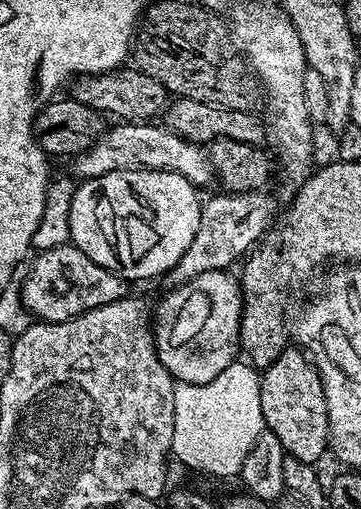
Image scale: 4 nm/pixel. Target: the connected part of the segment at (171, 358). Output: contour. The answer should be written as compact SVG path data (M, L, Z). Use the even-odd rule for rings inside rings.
M226 269L196 273L154 307L155 347L176 383L209 384L236 361L240 349L237 278L231 274Z

